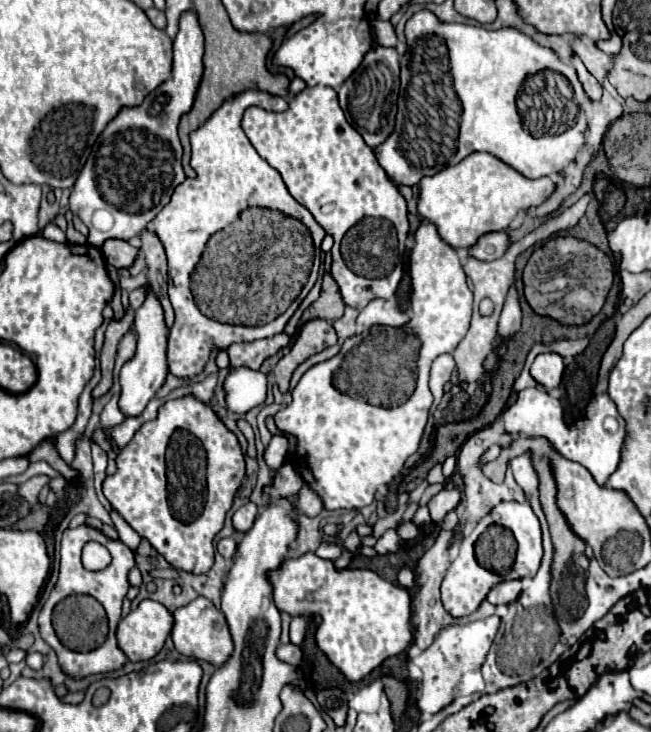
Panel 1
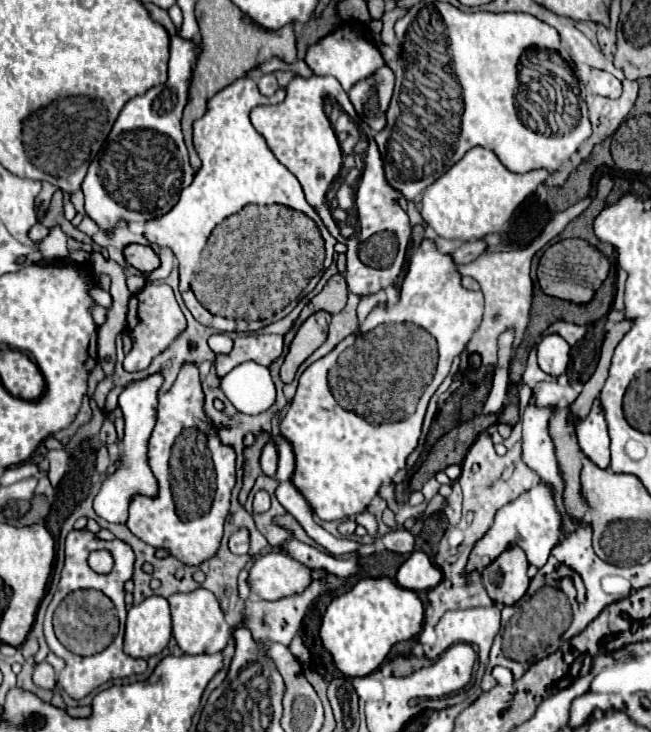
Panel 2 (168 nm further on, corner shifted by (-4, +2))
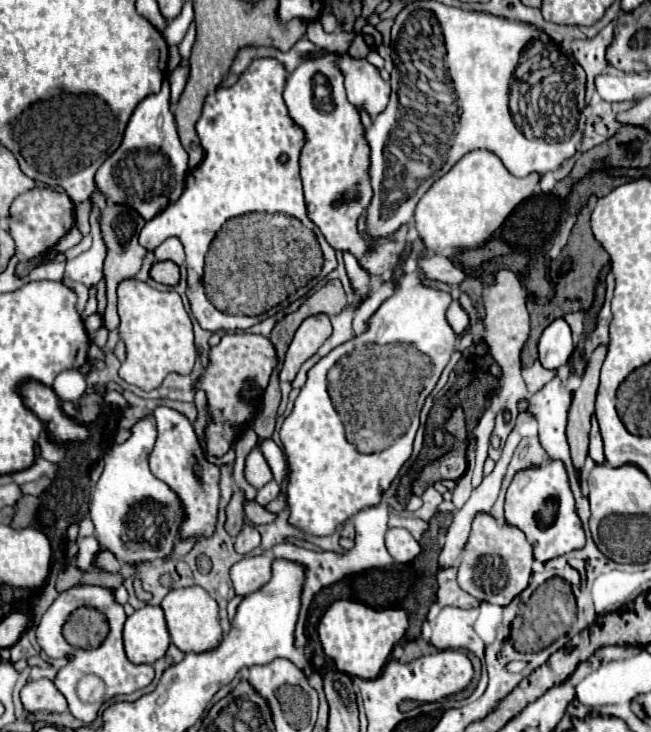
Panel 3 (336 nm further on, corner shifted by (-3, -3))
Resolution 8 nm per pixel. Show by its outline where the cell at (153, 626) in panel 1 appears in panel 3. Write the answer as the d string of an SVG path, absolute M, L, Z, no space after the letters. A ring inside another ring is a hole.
M144 606L126 618L124 648L132 664L154 664L168 646L170 634L160 606Z

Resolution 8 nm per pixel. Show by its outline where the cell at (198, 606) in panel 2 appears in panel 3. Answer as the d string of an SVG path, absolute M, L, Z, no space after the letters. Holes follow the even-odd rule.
M190 586L172 590L164 596L160 608L164 610L170 638L182 652L206 652L220 644L224 632L218 622L218 604L204 588Z

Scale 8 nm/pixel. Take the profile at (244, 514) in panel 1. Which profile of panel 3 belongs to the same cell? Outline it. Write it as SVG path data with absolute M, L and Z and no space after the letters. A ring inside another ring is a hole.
M272 480L272 482L268 482L264 488L258 490L258 494L256 494L256 502L262 504L262 506L266 506L268 502L272 502L272 500L278 496L278 492L280 492L280 486Z

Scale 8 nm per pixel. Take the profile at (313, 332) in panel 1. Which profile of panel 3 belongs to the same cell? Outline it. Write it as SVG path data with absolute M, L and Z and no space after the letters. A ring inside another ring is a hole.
M316 314L306 318L294 334L294 340L286 352L284 366L280 370L280 382L292 382L300 370L300 366L316 354L316 350L328 340L332 334L330 318L326 314Z

